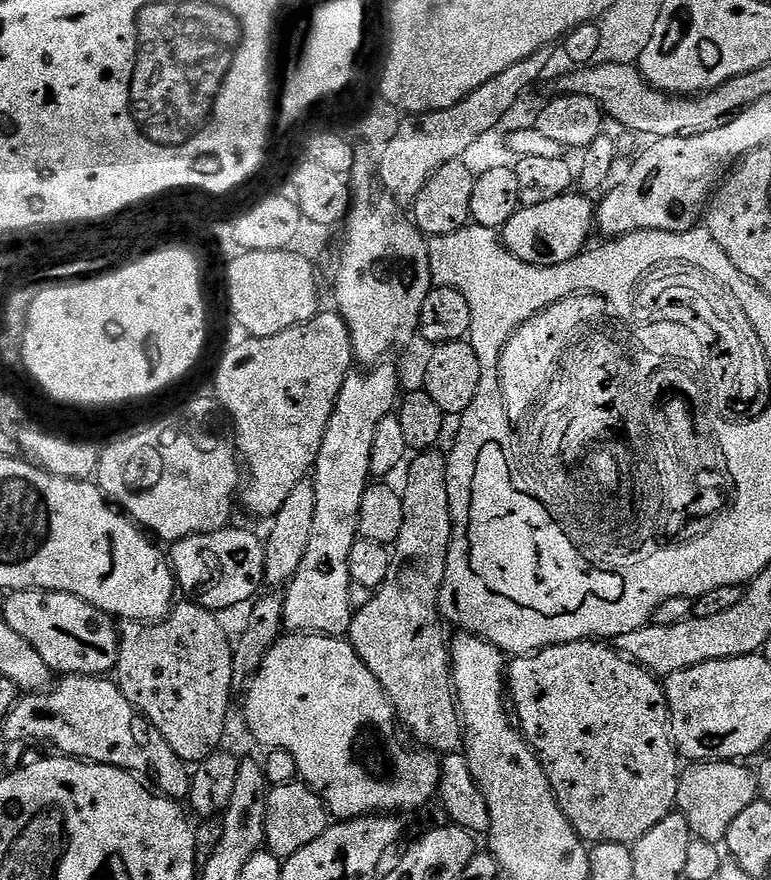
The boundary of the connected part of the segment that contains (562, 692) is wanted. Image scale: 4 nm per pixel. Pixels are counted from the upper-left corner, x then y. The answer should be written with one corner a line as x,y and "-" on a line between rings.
595,639
575,640
569,644
555,644
530,656
515,657
506,668
506,696
510,701
510,708
520,733
536,751
537,758
542,762
542,770
546,770
546,778
550,778
562,814
566,814
566,818
572,823
580,839
592,846
600,843
622,843
631,846
642,838
642,834
654,830
654,826
658,826
662,818
673,815
682,760
677,753
670,731
668,699
664,693
663,683
637,661
621,656
615,647
608,645
607,648
604,644
607,643
597,642

